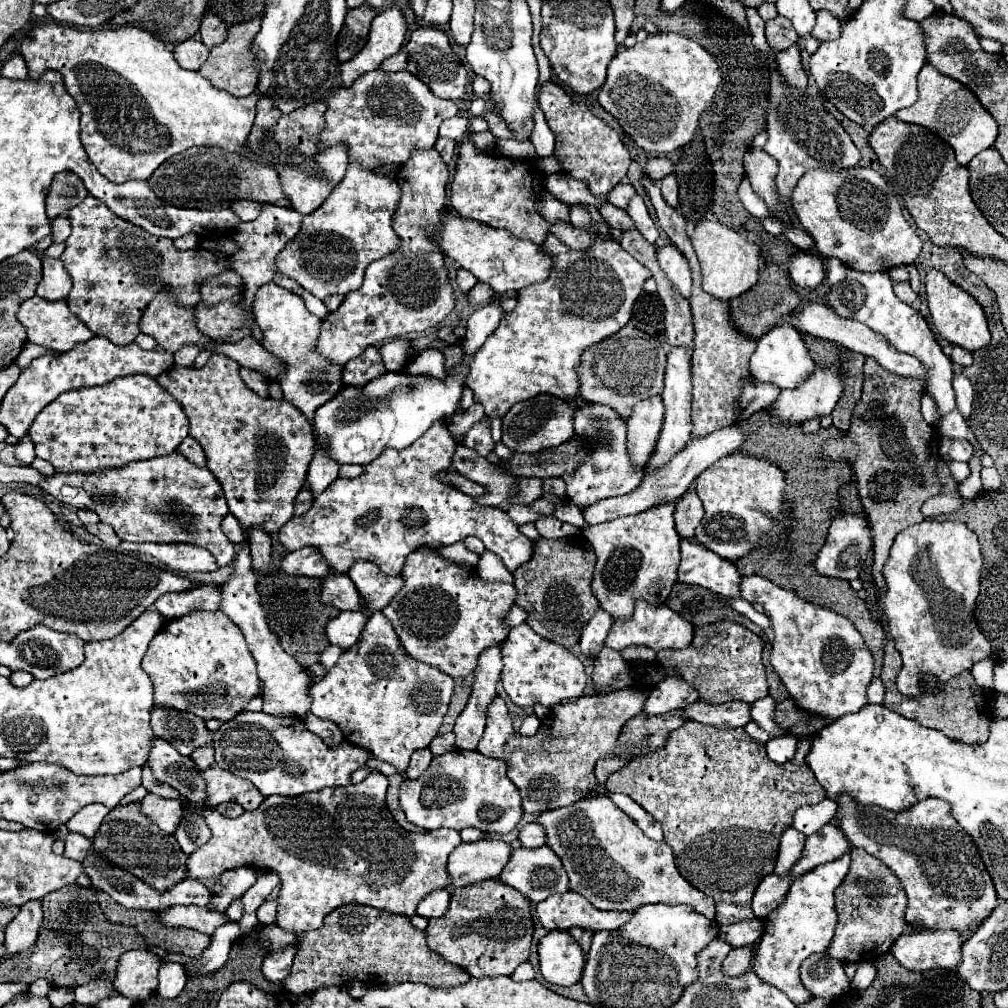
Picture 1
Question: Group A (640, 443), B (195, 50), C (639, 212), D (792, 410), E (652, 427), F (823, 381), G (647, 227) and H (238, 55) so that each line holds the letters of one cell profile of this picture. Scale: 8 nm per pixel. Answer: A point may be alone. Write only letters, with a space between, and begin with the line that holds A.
A E
B
C G
D F
H

